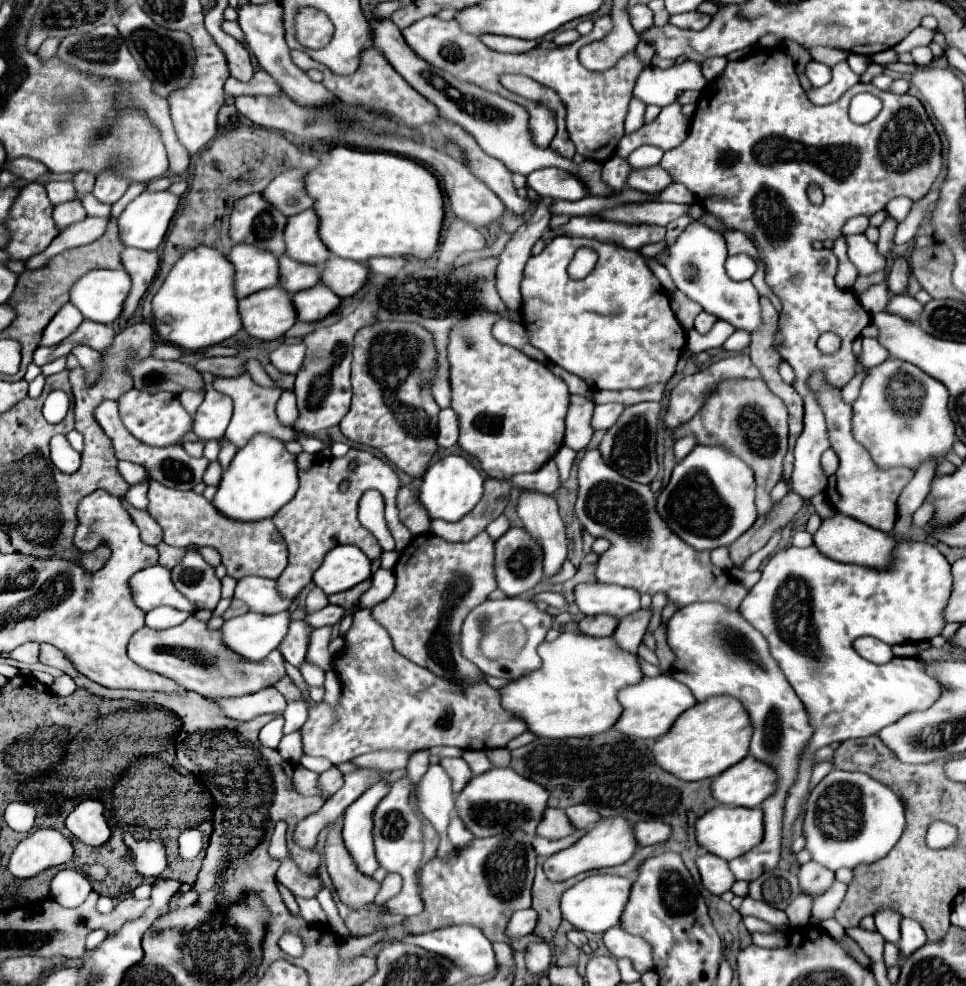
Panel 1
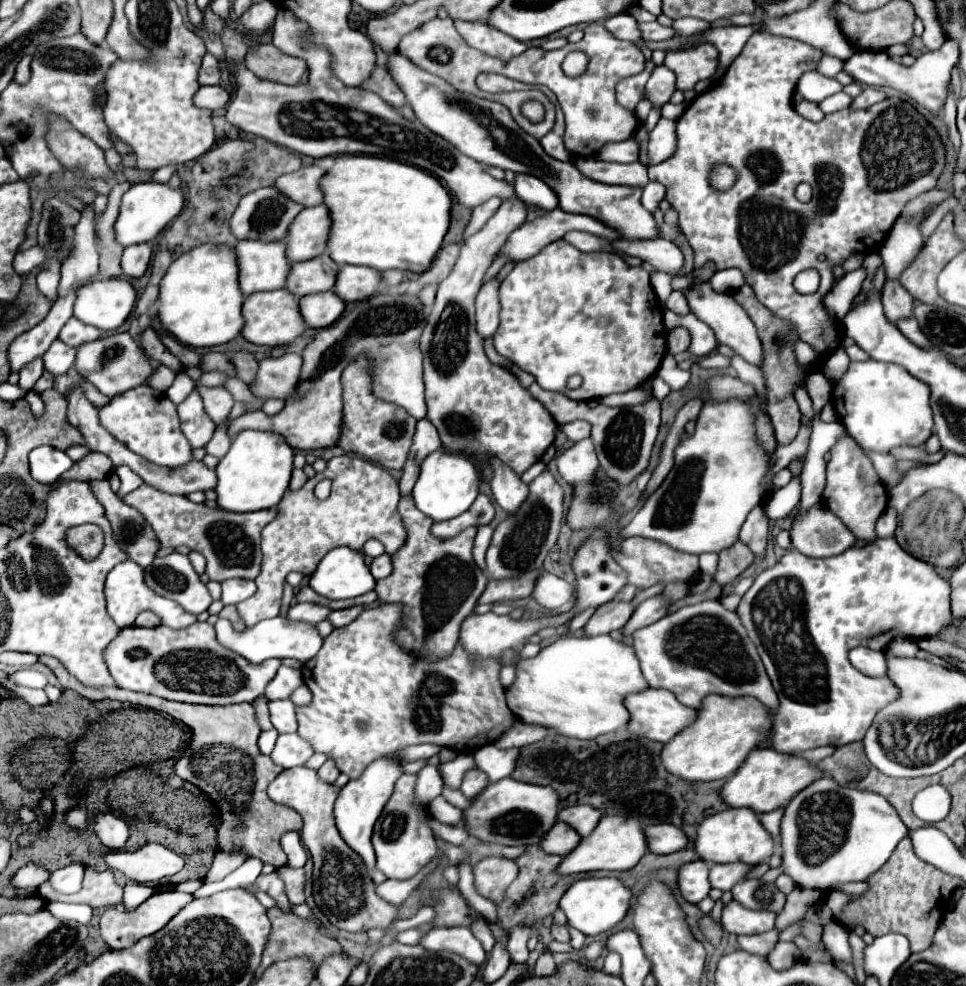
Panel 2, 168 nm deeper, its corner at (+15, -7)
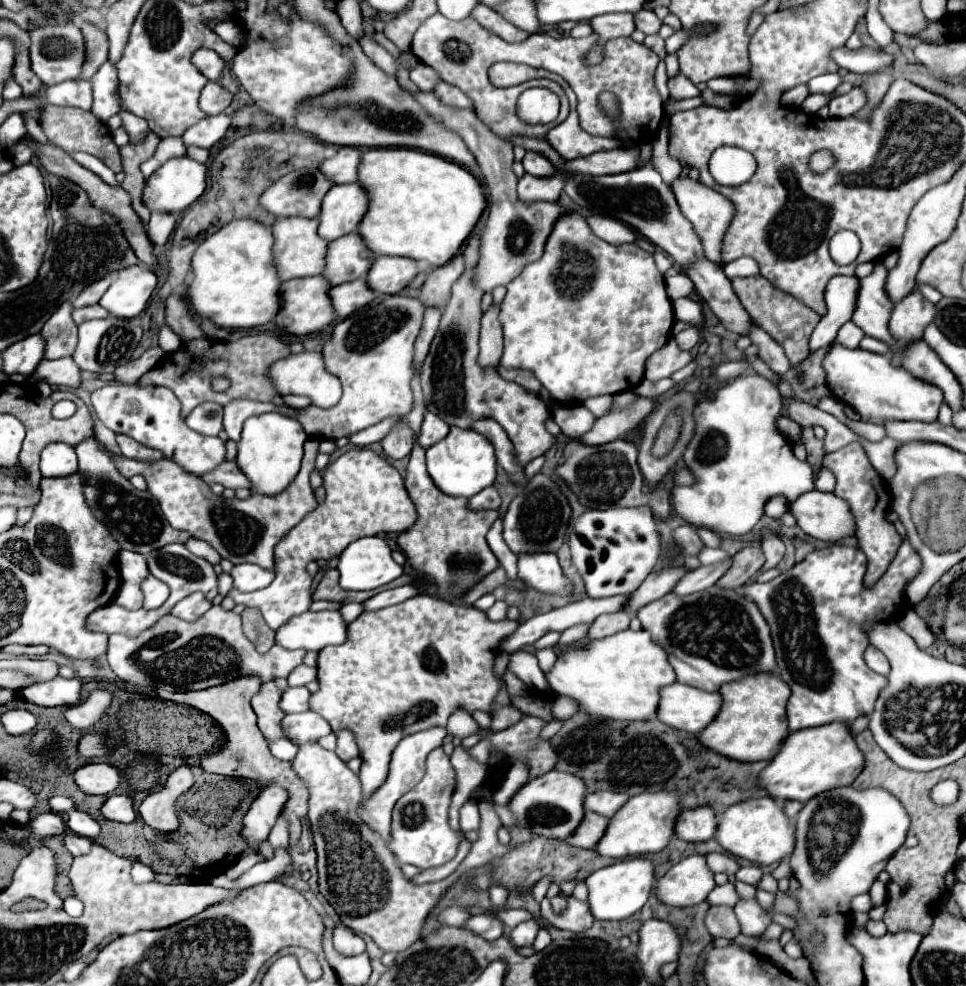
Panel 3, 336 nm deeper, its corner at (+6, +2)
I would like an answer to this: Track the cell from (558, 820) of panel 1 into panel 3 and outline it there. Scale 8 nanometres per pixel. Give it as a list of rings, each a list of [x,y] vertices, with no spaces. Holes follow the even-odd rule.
[[[586,811],[578,829],[566,841],[570,841],[570,845],[574,845],[574,847],[594,849],[594,845],[600,841],[602,833],[606,831],[606,825],[608,825],[606,817],[598,817],[596,813]]]

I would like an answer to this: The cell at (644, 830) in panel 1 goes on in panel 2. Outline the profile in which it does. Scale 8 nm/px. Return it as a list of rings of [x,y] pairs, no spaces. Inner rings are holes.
[[[655,824],[645,828],[649,850],[655,854],[671,854],[689,846],[687,834],[673,824]]]

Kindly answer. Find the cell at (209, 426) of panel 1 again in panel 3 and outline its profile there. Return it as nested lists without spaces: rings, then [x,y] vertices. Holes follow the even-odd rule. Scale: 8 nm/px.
[[[200,403],[188,413],[186,425],[200,435],[218,435],[222,431],[222,405]]]

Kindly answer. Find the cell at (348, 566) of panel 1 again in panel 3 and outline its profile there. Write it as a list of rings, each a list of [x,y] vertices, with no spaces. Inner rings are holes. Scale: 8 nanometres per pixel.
[[[374,535],[374,537],[362,537],[362,539],[352,541],[342,551],[342,555],[338,557],[336,569],[340,571],[340,585],[346,591],[370,591],[370,589],[378,589],[378,587],[382,587],[382,585],[398,579],[404,573],[402,565],[394,563],[394,559],[390,555],[388,541],[384,537],[378,537],[378,535]]]

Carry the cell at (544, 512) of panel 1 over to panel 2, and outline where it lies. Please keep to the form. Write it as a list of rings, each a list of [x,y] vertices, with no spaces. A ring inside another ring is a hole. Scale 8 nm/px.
[[[493,458],[491,490],[493,490],[495,502],[509,514],[513,514],[529,494],[529,486],[517,474],[513,474],[509,466],[497,462],[497,458]]]

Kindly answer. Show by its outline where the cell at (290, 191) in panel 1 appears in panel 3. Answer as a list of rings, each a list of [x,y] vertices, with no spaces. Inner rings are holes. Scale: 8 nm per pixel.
[[[340,147],[338,153],[332,159],[326,159],[320,163],[320,173],[332,181],[334,185],[354,183],[356,181],[356,167],[360,163],[360,149],[354,147]]]

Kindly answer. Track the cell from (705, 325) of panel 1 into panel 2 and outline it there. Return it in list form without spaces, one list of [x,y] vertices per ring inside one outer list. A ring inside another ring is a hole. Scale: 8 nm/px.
[[[675,328],[667,334],[667,352],[669,354],[685,352],[689,348],[689,342],[691,342],[689,332],[685,328]]]

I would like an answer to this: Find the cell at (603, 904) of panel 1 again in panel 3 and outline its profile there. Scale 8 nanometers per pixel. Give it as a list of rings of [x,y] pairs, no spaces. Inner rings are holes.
[[[642,857],[622,859],[622,861],[616,861],[614,865],[602,867],[586,879],[590,913],[594,919],[600,919],[600,921],[628,919],[636,911],[640,911],[642,905],[648,901],[652,885],[654,885],[654,867],[648,859],[642,859]]]

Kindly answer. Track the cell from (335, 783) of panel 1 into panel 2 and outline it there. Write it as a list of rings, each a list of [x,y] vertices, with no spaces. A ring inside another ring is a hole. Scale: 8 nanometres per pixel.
[[[327,760],[327,762],[319,768],[319,776],[321,776],[321,780],[323,780],[323,782],[333,784],[333,782],[337,780],[337,776],[339,776],[339,770],[337,770],[335,762],[333,762],[333,760]]]

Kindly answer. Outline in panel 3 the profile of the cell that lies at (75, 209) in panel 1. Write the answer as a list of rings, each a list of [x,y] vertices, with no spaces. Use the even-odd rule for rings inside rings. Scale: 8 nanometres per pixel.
[[[62,303],[56,313],[46,321],[42,329],[42,337],[46,339],[46,359],[62,359],[70,357],[78,343],[78,327],[72,321],[72,305]]]

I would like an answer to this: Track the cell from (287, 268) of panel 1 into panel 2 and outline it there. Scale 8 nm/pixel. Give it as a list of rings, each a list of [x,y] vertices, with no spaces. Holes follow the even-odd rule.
[[[321,254],[313,260],[297,262],[291,268],[291,274],[287,278],[287,290],[297,294],[299,298],[307,294],[327,292],[333,290],[337,274],[341,266],[331,260],[329,254]]]

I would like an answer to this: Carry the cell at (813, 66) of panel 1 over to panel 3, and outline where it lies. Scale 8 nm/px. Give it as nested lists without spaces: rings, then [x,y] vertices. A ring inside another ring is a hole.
[[[826,73],[810,79],[808,87],[810,87],[810,93],[832,93],[840,83],[842,83],[842,77],[838,73]]]

